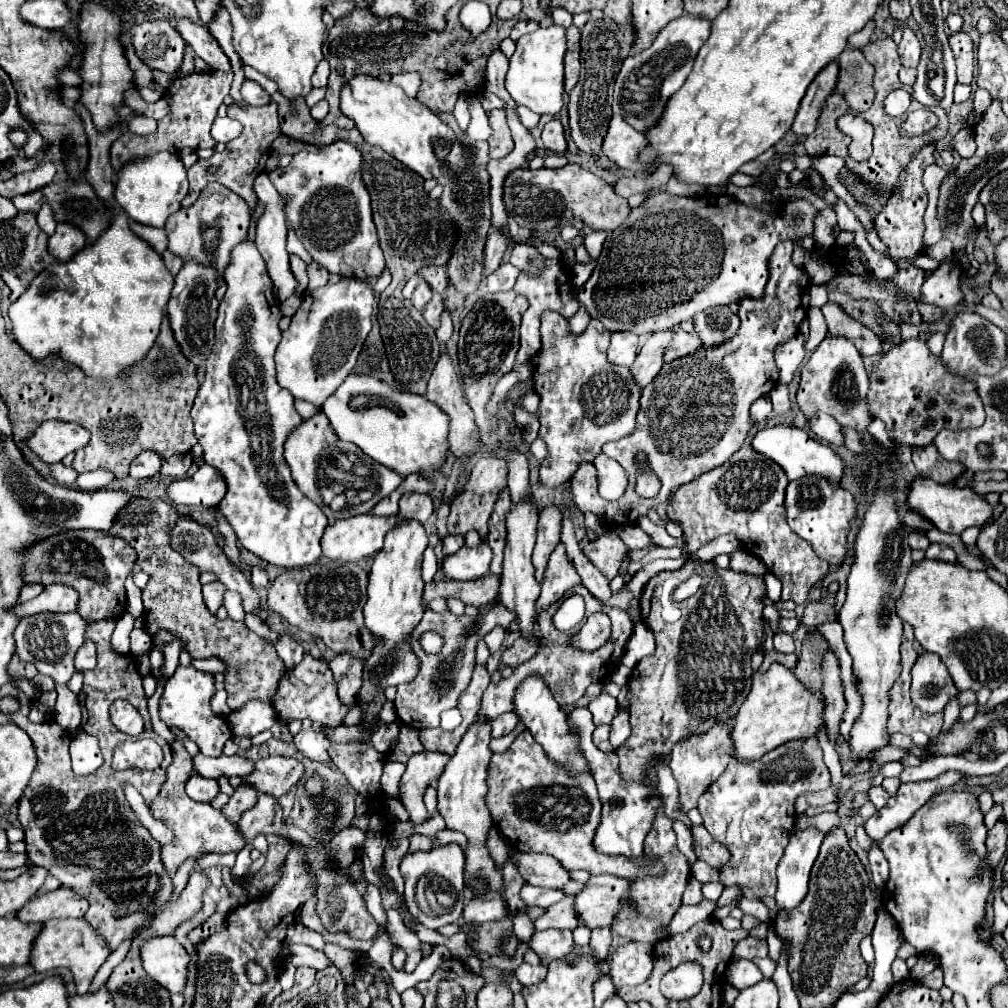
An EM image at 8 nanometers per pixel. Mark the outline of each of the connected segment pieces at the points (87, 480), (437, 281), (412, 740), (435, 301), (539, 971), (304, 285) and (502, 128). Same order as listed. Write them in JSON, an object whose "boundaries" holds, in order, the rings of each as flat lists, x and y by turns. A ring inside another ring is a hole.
{"boundaries":[[[108,470,86,472,86,474,80,474,80,476,78,476,78,480,76,480,76,488,78,488,78,490,86,490,86,488,100,490,100,488,108,486,112,480,114,480,114,476,112,476,112,472,108,472]],[[428,266,428,268,422,268,420,270,420,276,430,284,430,288,438,294,442,294,444,298,444,304,446,304,446,288,450,286,450,280,446,276,446,270,440,268,440,266]],[[402,726,400,728,400,744,386,756,388,760,400,760,400,762,406,762,412,754,416,752,422,752,424,746,418,738,418,730,416,728,406,728]],[[432,296,432,300,424,306,424,312,422,312,422,316,424,316,424,320,432,326,432,328,438,328,440,326,440,314,442,314,442,298,440,296]],[[522,962,518,968,516,968,516,978,520,980,522,986,530,986,530,984,538,984,546,978,546,966,538,964,538,966,530,966,526,962]],[[290,254,290,266,292,266,292,274,294,274,294,278,298,280,296,294,304,294,304,292,308,290,308,274,306,274,306,264,304,264,298,256]],[[492,110,490,112,490,124,494,128,494,134,488,140,490,158,504,158,514,148,512,136,510,136,510,128,508,128,508,122,506,122,506,114,502,110]]]}

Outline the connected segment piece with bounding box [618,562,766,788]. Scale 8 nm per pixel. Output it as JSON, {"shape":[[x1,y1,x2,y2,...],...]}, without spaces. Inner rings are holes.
{"shape":[[686,562,680,570,660,572,644,586,640,608,644,624,654,632,656,654,640,660,630,676,630,726,632,736,620,746,620,774,628,782,644,782,646,786,656,786,656,778,648,774,656,760,668,760,676,742,690,738,692,734,704,734,714,724,724,724,732,720,738,712,744,696,748,696,752,686,750,658,760,648,764,636,762,628,762,598,766,596,766,586,762,576,748,572,728,572,718,568,714,562],[688,574,700,574,700,590,684,602,672,598,676,586,688,578]]}

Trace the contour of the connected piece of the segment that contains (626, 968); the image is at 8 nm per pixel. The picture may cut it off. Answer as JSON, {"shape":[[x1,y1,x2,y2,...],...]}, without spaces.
{"shape":[[628,942,618,946,610,958,610,976,616,988,644,984,652,974,652,946]]}

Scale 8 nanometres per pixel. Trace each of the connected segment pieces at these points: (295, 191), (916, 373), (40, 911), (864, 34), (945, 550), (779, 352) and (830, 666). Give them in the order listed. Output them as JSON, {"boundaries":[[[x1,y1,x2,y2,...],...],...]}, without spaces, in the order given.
{"boundaries":[[[350,142,322,146,320,152,298,152,286,168,270,172,270,180,286,198,286,218,314,262,330,274,368,278,384,270,384,254,378,246,372,220,370,194,362,182,362,154]],[[910,338,888,350,872,368,868,404,872,416,886,424,886,432,894,442,910,446,930,444,944,428,966,430,978,428,984,422,984,406,976,394,976,386,966,380,956,380,940,366,940,358,932,356,926,342]],[[58,888,54,892,48,892,44,896,32,898,16,916,24,920,26,924,30,922,48,922,52,918,80,918,88,910,88,902,80,900,74,896,70,888]],[[872,20,872,22,868,22,860,32,856,32,856,34,852,34,852,36,848,38,848,48,862,48,862,46,866,46,866,44,870,42,874,30,876,30,876,22]],[[930,544,926,550,926,558,930,560,944,560,944,562,956,562,956,554,946,544]],[[796,336,790,342,776,348,774,358,776,358,776,366,780,370,782,384,788,384,794,378,796,370,800,368,802,360,804,360,804,346,802,344,804,344,804,338]],[[832,648,826,650,822,662,822,690,820,690,820,700,824,704,824,720,826,720,826,730,828,738,836,740,840,734,840,722,842,714,846,710,846,700,844,700,844,688,842,688,842,678,840,678,840,662,834,656]]]}

